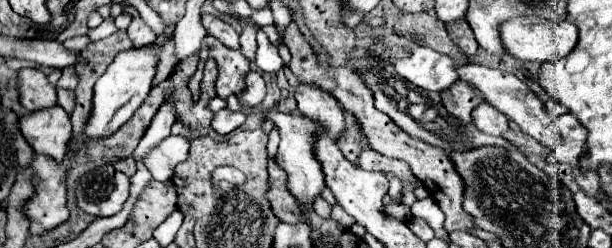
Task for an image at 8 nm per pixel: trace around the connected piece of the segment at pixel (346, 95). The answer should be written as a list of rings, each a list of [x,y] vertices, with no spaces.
[[[291,20],[289,26],[285,28],[283,32],[283,40],[287,44],[287,48],[291,50],[291,62],[289,62],[289,68],[291,72],[297,76],[299,82],[309,82],[309,84],[321,84],[321,88],[325,90],[331,90],[331,94],[343,104],[343,108],[355,116],[357,124],[361,126],[361,132],[363,136],[367,138],[369,142],[369,148],[373,148],[375,152],[387,156],[387,158],[397,158],[397,160],[403,160],[411,166],[411,172],[423,182],[423,186],[431,192],[431,196],[437,200],[439,208],[445,212],[445,228],[447,232],[453,232],[453,230],[467,230],[467,228],[473,228],[473,218],[467,214],[465,216],[465,210],[461,206],[463,202],[463,180],[459,178],[459,174],[455,174],[455,166],[451,164],[449,156],[439,150],[437,146],[431,146],[423,140],[417,140],[417,138],[411,138],[407,132],[403,132],[387,114],[379,112],[375,108],[375,100],[373,100],[373,94],[371,90],[367,90],[367,86],[363,84],[363,80],[359,78],[359,74],[355,74],[355,70],[351,70],[351,66],[339,66],[339,68],[331,68],[331,66],[325,66],[321,68],[319,62],[317,62],[317,54],[313,52],[311,44],[303,38],[303,34],[299,32],[297,24]]]

